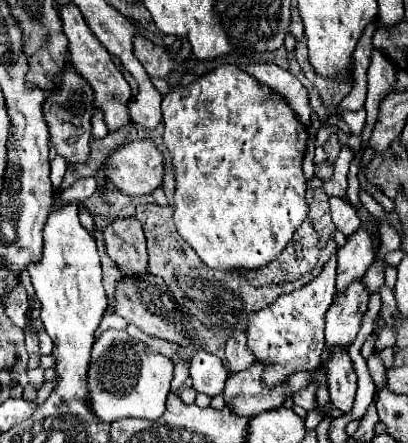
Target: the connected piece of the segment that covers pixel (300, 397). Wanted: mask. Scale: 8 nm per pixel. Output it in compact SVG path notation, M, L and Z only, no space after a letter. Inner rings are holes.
M307 387L307 389L299 391L299 393L295 393L293 403L299 405L299 407L303 407L303 409L307 409L307 411L315 409L317 407L315 405L315 387Z

